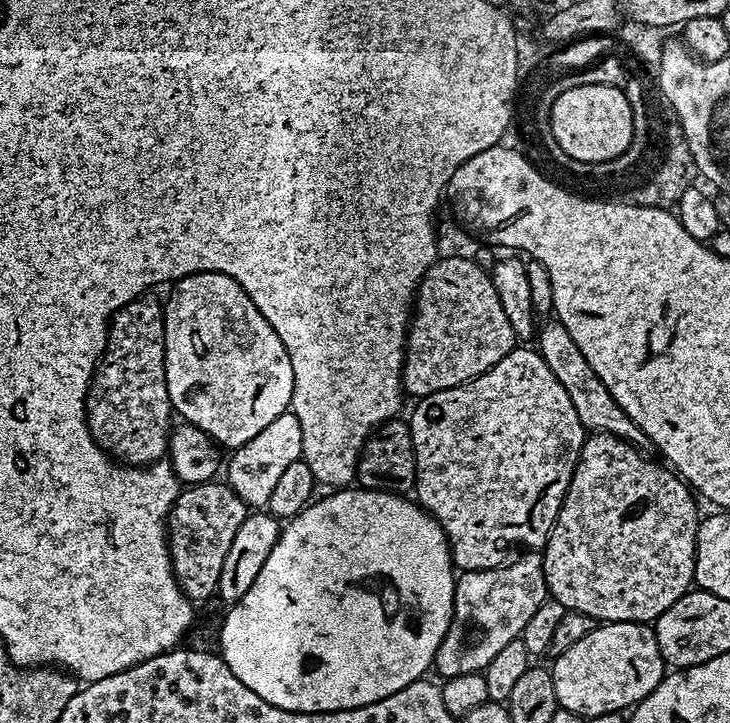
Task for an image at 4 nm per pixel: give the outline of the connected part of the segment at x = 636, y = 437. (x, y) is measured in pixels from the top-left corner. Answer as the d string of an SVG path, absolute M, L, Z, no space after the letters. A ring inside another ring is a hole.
M545 319L539 325L538 340L539 336L540 357L546 362L546 366L550 366L550 374L554 374L554 378L562 382L562 390L566 390L570 403L578 413L578 422L582 422L585 430L589 433L609 432L610 435L618 437L619 440L626 440L633 446L644 446L649 443L648 435L628 417L626 410L622 410L622 406L618 406L610 390L606 390L602 378L598 378L594 370L590 370L590 362L586 362L582 350L578 350L578 342L570 338L570 330L566 330L566 326L562 326L560 320Z

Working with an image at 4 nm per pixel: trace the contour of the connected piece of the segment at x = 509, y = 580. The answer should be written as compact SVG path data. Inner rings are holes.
M536 550L523 554L525 556L505 562L499 568L459 573L454 590L452 621L446 630L446 638L442 638L442 646L438 646L434 665L435 671L441 672L441 677L483 672L509 642L523 633L534 610L542 606L548 596L544 557Z

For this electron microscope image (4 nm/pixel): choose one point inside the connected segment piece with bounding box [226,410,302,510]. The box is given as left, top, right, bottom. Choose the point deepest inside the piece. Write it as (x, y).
(254, 469)

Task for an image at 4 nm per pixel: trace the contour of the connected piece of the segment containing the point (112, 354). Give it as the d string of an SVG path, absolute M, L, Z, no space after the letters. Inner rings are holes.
M156 294L142 295L112 315L112 322L108 325L108 345L104 347L104 355L92 373L92 385L88 388L86 403L88 429L97 449L128 466L147 466L165 459L170 435L168 419L173 419L174 409L166 386L164 305L161 297L156 297Z

